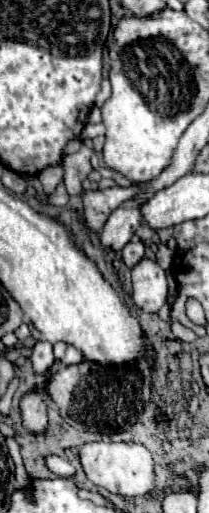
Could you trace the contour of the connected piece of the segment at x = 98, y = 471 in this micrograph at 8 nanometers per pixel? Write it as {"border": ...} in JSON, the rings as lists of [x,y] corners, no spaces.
{"border":[[[91,442],[81,448],[81,464],[87,478],[107,488],[111,494],[119,496],[143,496],[153,490],[153,458],[151,452],[141,444],[125,444],[125,442]]]}

